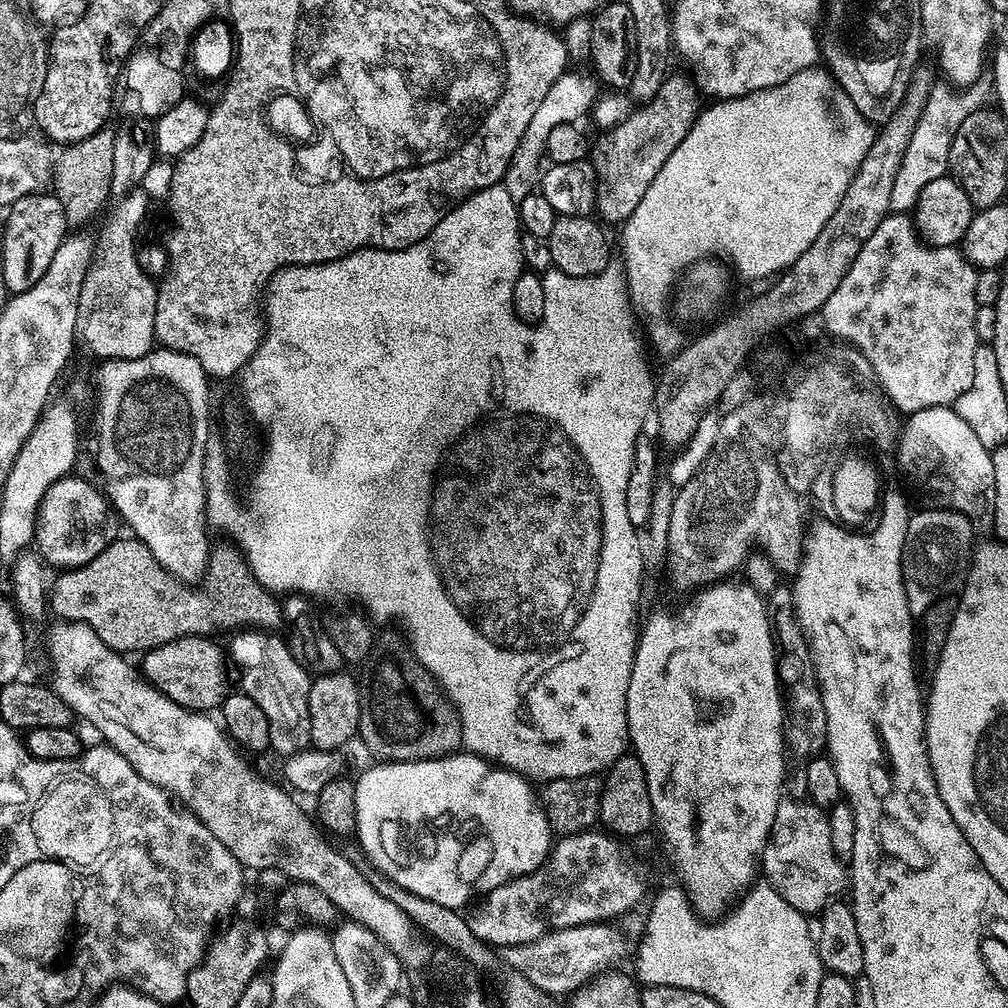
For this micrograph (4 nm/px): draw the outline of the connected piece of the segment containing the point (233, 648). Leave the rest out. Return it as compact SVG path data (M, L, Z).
M240 630L226 644L226 652L244 673L240 676L239 691L244 692L258 706L262 706L262 714L270 722L270 748L280 758L287 758L296 752L307 749L312 743L310 738L310 673L290 654L287 643L276 634L264 630Z

